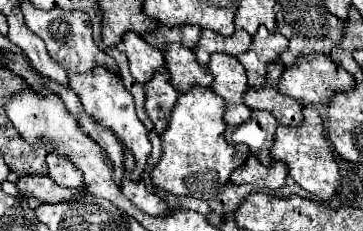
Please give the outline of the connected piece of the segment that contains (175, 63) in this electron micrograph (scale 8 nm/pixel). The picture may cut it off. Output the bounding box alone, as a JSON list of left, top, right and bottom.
[164,43,212,91]

